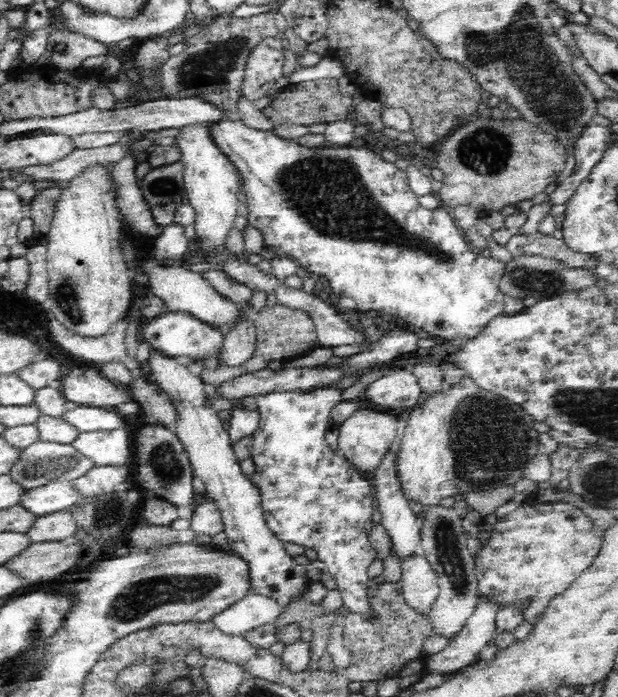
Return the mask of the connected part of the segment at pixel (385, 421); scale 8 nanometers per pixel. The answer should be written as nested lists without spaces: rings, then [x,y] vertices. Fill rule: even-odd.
[[[376,407],[358,408],[344,422],[340,423],[338,452],[350,462],[356,470],[374,470],[382,460],[386,451],[391,447],[397,434],[397,417],[384,413]]]

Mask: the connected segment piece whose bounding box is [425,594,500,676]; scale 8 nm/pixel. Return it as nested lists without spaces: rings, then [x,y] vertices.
[[[479,594],[476,608],[464,628],[442,651],[430,655],[425,672],[447,676],[476,662],[480,650],[495,637],[499,608],[500,603],[496,599]]]

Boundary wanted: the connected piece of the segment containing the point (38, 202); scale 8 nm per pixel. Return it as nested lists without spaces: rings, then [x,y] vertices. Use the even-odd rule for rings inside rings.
[[[50,184],[44,190],[39,190],[35,197],[32,197],[27,208],[27,215],[33,220],[33,236],[40,235],[47,236],[50,228],[51,218],[54,212],[55,202],[58,200],[59,192],[61,191],[60,185]]]

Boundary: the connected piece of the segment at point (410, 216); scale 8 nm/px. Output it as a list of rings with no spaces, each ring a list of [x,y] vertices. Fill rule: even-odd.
[[[222,119],[221,121],[216,121],[214,123],[208,123],[208,125],[210,125],[210,133],[212,133],[212,138],[214,139],[214,141],[216,141],[216,145],[218,145],[218,147],[222,149],[222,153],[226,154],[226,157],[230,159],[230,162],[236,165],[236,168],[240,173],[241,179],[243,180],[243,183],[241,183],[241,188],[244,190],[246,194],[245,202],[248,204],[247,207],[249,210],[247,222],[249,223],[250,226],[260,230],[264,238],[265,247],[274,251],[278,255],[288,256],[291,259],[298,261],[298,264],[302,268],[306,268],[309,272],[313,272],[314,274],[319,274],[320,276],[321,275],[326,276],[326,278],[330,280],[332,291],[335,292],[335,295],[337,297],[345,296],[348,298],[352,298],[354,299],[354,301],[356,301],[356,305],[357,305],[356,312],[384,310],[384,313],[388,313],[389,315],[394,315],[396,318],[400,318],[400,320],[405,320],[406,327],[410,327],[411,329],[417,330],[419,333],[422,333],[423,335],[442,337],[446,341],[451,342],[454,339],[470,340],[472,338],[478,337],[478,334],[481,334],[482,330],[485,330],[486,326],[489,326],[489,323],[494,318],[503,315],[521,314],[525,310],[522,299],[505,296],[503,292],[500,291],[499,282],[501,281],[502,276],[504,276],[504,272],[506,270],[506,263],[501,262],[500,260],[496,259],[496,257],[492,257],[489,253],[478,252],[476,250],[473,250],[469,246],[468,242],[466,242],[465,236],[462,234],[460,228],[456,226],[456,223],[454,222],[454,219],[452,218],[449,209],[445,208],[444,206],[441,206],[436,210],[428,210],[427,208],[424,208],[417,201],[418,196],[416,196],[416,194],[414,194],[411,191],[411,188],[409,187],[409,176],[407,175],[407,171],[400,170],[400,168],[398,168],[395,165],[395,163],[386,162],[384,159],[380,158],[377,152],[377,147],[376,147],[376,152],[372,152],[372,150],[366,150],[366,148],[362,148],[362,147],[354,148],[354,146],[351,147],[348,146],[348,148],[326,146],[326,147],[311,149],[311,148],[306,148],[301,144],[295,143],[294,141],[286,140],[285,138],[278,136],[273,130],[272,131],[266,130],[266,132],[264,132],[263,130],[254,130],[253,128],[246,126],[241,120],[232,122],[231,120]]]

